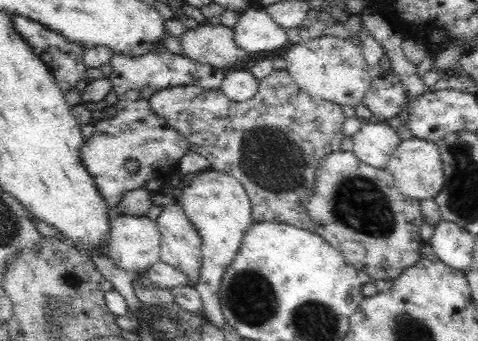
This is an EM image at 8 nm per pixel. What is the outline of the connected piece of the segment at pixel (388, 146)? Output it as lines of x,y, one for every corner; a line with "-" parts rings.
364,121
360,130
351,136
353,154
368,166
384,170
401,140
386,122

